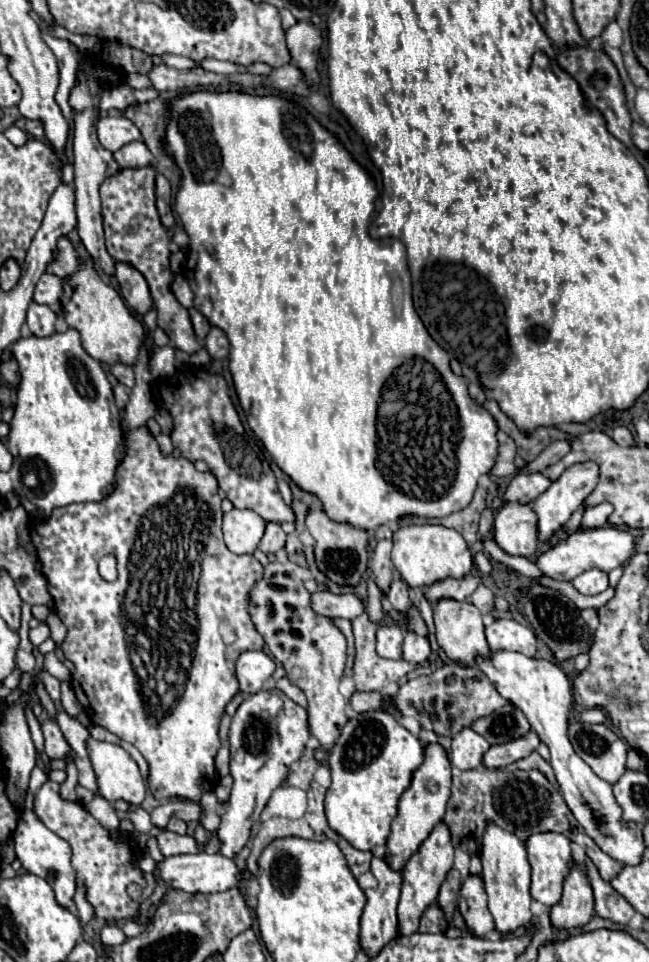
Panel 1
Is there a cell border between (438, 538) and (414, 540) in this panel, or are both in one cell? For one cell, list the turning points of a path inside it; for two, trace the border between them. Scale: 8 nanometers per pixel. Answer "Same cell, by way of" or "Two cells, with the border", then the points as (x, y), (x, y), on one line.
Same cell, by way of (438, 536)

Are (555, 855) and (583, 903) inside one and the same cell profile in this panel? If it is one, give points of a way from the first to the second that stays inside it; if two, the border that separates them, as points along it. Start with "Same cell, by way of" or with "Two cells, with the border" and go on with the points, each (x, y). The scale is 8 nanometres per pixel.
Two cells, with the border (550, 909), (557, 902), (561, 901), (563, 897), (563, 882), (577, 863)

